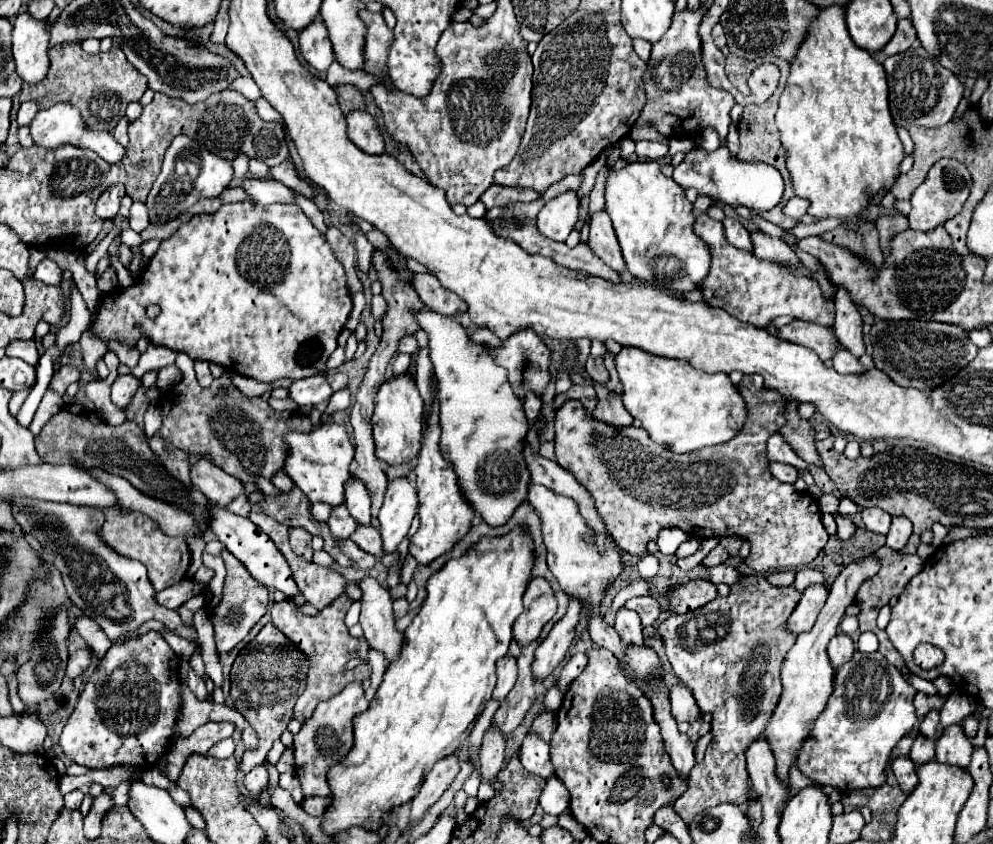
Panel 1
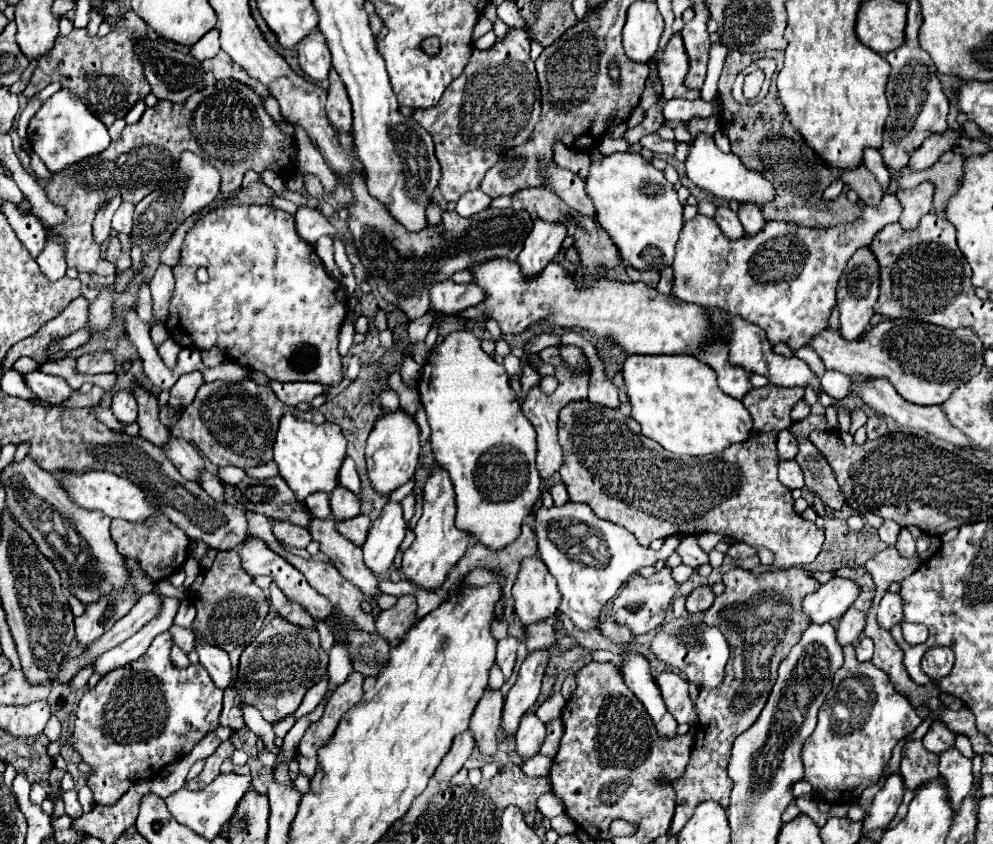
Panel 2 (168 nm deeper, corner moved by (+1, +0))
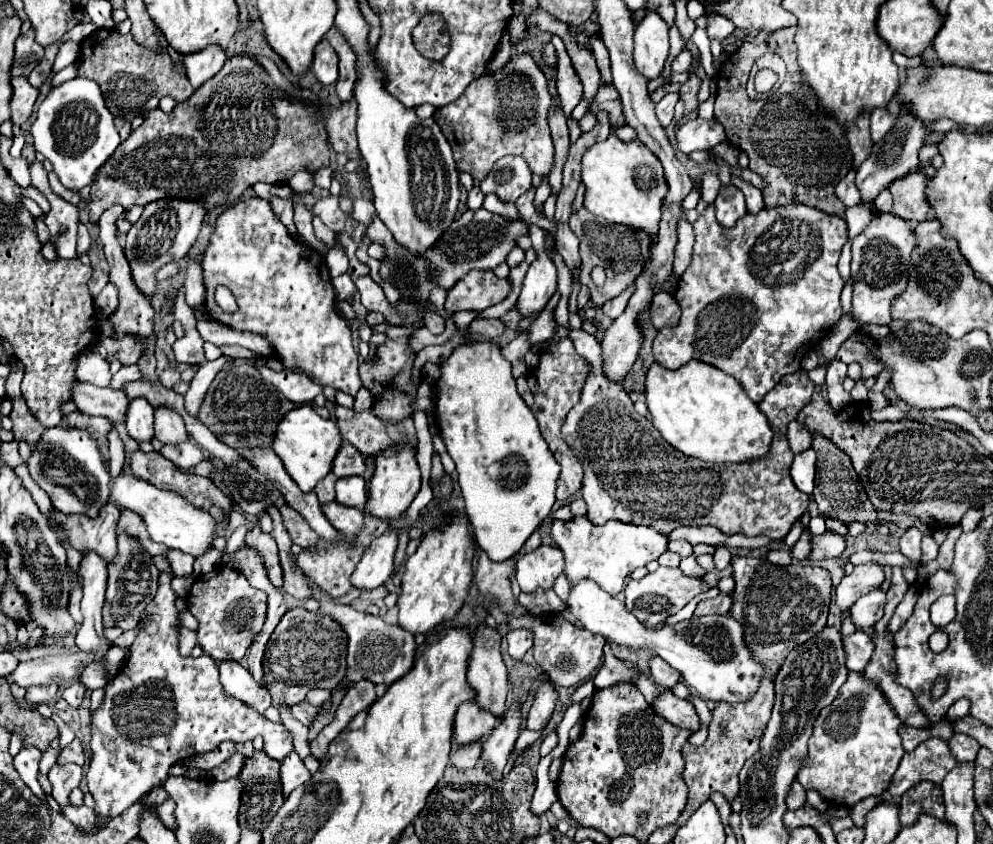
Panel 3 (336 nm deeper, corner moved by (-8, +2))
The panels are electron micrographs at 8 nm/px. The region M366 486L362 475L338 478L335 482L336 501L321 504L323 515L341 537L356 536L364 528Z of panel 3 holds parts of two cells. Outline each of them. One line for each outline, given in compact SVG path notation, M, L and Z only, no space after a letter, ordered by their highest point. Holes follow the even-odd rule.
M362 475L338 478L335 482L337 503L363 510L366 503L366 486L366 479Z
M332 501L321 504L321 510L333 528L339 531L341 537L356 536L364 528L365 512L362 509L347 507Z

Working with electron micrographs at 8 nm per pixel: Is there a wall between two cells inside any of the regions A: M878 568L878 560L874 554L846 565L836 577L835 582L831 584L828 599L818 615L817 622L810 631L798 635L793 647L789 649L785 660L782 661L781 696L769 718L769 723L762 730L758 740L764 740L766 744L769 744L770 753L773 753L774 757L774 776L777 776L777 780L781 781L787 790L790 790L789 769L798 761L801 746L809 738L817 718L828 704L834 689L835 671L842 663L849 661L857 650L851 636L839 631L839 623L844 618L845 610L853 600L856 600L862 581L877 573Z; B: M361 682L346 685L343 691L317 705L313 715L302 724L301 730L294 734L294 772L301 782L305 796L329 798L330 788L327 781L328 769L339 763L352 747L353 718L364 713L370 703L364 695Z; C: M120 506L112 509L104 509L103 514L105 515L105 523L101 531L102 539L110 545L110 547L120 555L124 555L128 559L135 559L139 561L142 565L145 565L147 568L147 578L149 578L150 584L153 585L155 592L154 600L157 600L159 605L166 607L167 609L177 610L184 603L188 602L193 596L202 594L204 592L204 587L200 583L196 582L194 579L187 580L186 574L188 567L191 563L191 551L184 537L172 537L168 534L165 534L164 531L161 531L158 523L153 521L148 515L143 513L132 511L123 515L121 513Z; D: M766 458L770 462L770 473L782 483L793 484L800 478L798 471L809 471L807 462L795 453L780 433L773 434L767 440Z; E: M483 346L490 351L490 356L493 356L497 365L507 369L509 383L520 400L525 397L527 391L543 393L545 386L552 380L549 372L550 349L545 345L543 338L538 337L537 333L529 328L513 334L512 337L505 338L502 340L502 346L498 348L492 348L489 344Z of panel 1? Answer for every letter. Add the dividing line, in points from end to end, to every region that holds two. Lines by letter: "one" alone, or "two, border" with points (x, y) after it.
A: two, border (839, 631), (827, 644), (828, 657), (835, 670)
B: one
C: two, border (184, 578), (170, 585), (157, 591)
D: two, border (770, 462), (784, 462), (798, 470)
E: one

